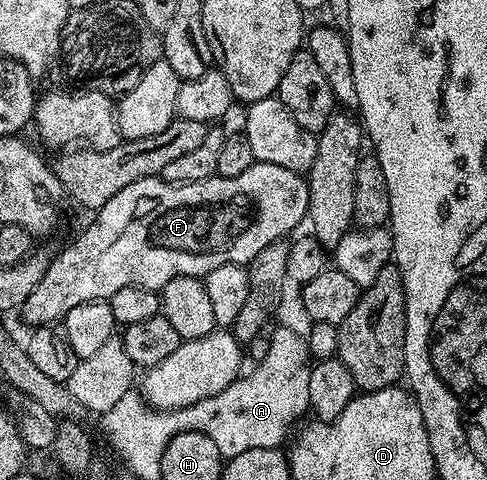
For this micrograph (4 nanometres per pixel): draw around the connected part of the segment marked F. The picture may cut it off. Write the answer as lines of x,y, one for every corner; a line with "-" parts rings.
254,162
246,170
242,170
242,174
238,174
234,178
226,178
225,176
211,176
208,180
202,182
190,182
189,184
171,184
166,182
160,176
151,176
150,178
142,178
138,182
130,182
130,186
126,186
126,190
118,190
118,194
114,194
114,198
110,198
110,202
106,202
106,206
102,206
93,216
92,225
77,238
73,244
68,244
61,250
60,256
53,255
48,261
48,269
42,278
42,282
38,282
38,286
34,286
34,294
30,294
30,298
26,298
22,309
24,320
28,326
39,326
42,324
54,324
63,321
64,315
70,310
74,310
74,306
82,306
82,302
90,302
91,300
107,301
114,294
118,294
118,290
122,290
122,286
142,286
143,288
155,288
157,290
166,286
166,282
170,282
170,278
178,278
179,276
198,276
205,277
210,270
218,270
218,266
226,266
227,264
248,265
254,258
254,254
259,254
261,250
266,250
266,246
270,246
275,240
283,240
289,234
295,233
301,223
305,223
308,215
308,182
301,173
294,170
286,170
286,166
274,166
273,164
261,164

